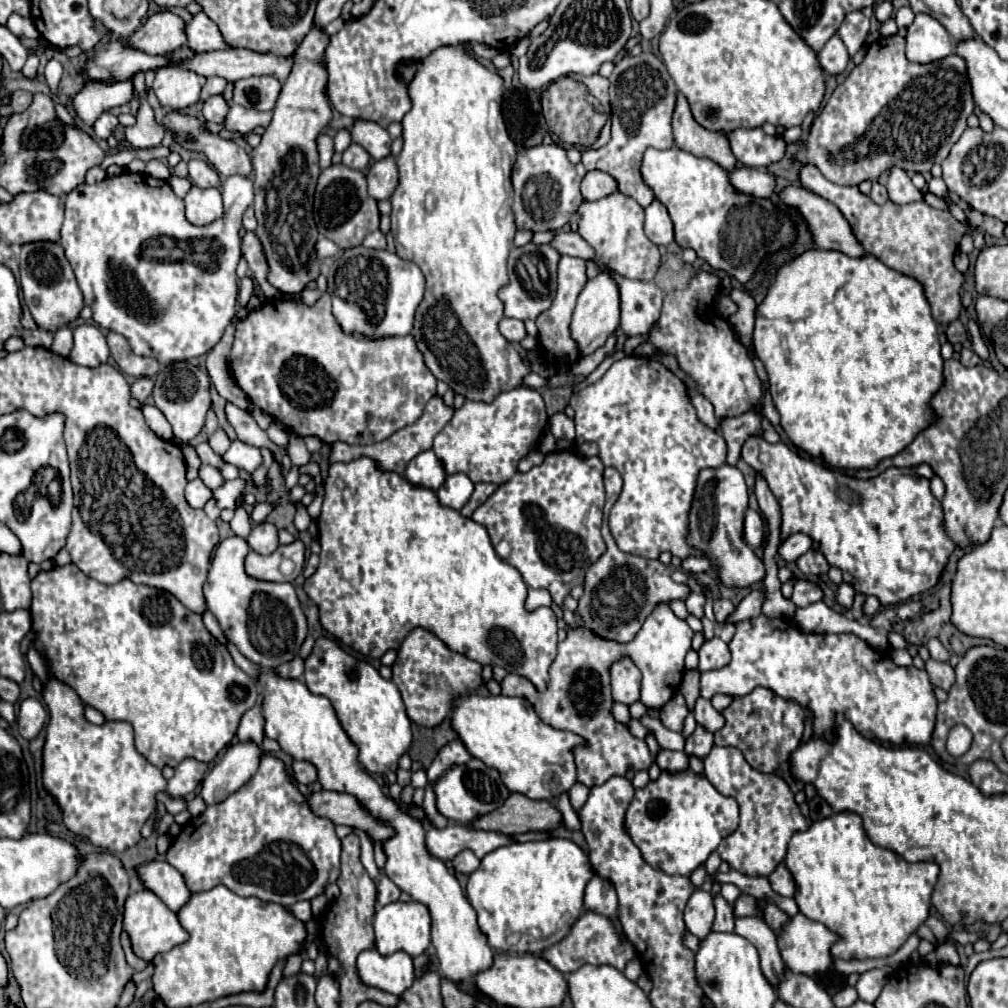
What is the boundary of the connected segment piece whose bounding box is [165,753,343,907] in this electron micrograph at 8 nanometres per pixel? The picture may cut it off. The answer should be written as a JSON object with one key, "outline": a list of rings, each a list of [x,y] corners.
{"outline":[[[263,753],[257,773],[237,793],[229,795],[217,805],[209,805],[199,817],[193,817],[183,825],[173,845],[167,849],[165,859],[185,877],[185,883],[193,893],[209,891],[223,883],[241,897],[257,897],[291,907],[301,899],[323,895],[325,887],[339,879],[341,849],[343,847],[335,833],[335,823],[311,811],[307,797],[297,789],[295,781],[289,779],[281,759]]]}

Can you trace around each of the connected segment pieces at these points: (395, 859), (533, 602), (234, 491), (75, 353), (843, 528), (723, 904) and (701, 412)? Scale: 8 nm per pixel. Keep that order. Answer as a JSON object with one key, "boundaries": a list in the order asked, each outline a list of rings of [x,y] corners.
{"boundaries":[[[[259,671],[265,735],[275,739],[283,751],[293,759],[311,761],[319,769],[319,783],[327,791],[345,791],[359,799],[371,815],[389,823],[395,829],[395,837],[383,843],[387,853],[385,873],[389,879],[415,901],[429,907],[431,913],[431,943],[435,947],[441,975],[453,983],[475,977],[477,973],[493,965],[495,951],[489,947],[487,937],[477,925],[477,913],[467,901],[459,881],[449,873],[443,861],[431,857],[425,849],[425,827],[407,815],[393,799],[385,797],[375,779],[361,771],[357,763],[357,749],[339,725],[339,719],[331,707],[331,701],[323,695],[315,695],[299,679],[285,679],[275,671]]],[[[529,589],[525,607],[527,607],[527,611],[535,611],[539,607],[551,607],[551,603],[553,603],[551,595],[545,589]]],[[[235,479],[235,481],[225,481],[221,487],[217,487],[213,491],[213,499],[217,501],[219,509],[237,509],[237,499],[243,491],[245,481],[243,479]]],[[[83,323],[73,329],[75,347],[69,353],[69,359],[83,367],[95,367],[109,359],[109,345],[105,341],[105,335],[97,325]]],[[[749,437],[743,445],[741,457],[755,471],[763,473],[771,493],[779,501],[781,541],[793,533],[807,533],[811,539],[819,542],[821,553],[829,565],[835,565],[843,571],[843,581],[851,583],[855,591],[879,597],[881,605],[895,605],[933,589],[941,579],[947,565],[947,553],[951,555],[955,545],[943,531],[943,509],[939,499],[933,497],[929,481],[919,477],[913,469],[889,467],[873,479],[857,479],[843,475],[837,469],[825,467],[811,457],[803,457],[785,443],[771,445],[763,437]]],[[[721,895],[715,897],[715,911],[717,911],[717,915],[715,915],[713,931],[731,933],[733,931],[733,907]]],[[[701,393],[691,395],[691,401],[693,401],[693,405],[695,405],[695,411],[697,411],[699,421],[701,421],[703,425],[711,427],[711,429],[719,429],[719,417],[715,415],[713,405],[711,405]]]]}

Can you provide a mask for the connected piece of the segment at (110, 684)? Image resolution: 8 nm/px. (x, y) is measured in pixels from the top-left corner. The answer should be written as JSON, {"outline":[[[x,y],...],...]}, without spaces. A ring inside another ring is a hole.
{"outline":[[[69,563],[65,567],[53,567],[51,571],[41,571],[33,579],[31,589],[33,589],[33,603],[31,603],[29,611],[31,611],[31,617],[33,617],[33,629],[37,631],[35,649],[43,657],[49,659],[49,667],[51,667],[53,675],[57,679],[65,681],[69,687],[73,687],[77,691],[77,695],[81,697],[81,701],[85,705],[91,705],[97,711],[101,711],[107,721],[127,721],[127,723],[131,723],[133,729],[135,729],[135,749],[149,763],[153,763],[159,769],[163,769],[165,765],[167,767],[177,767],[185,757],[195,757],[199,761],[211,763],[217,757],[217,753],[223,747],[227,747],[231,743],[231,739],[235,737],[239,721],[241,721],[241,715],[247,709],[251,709],[257,703],[257,699],[259,699],[257,683],[233,663],[229,651],[225,653],[225,645],[221,645],[205,629],[205,625],[201,621],[201,615],[189,611],[179,599],[175,599],[167,591],[153,589],[153,587],[147,587],[147,585],[135,585],[131,579],[123,579],[123,581],[119,581],[115,585],[105,585],[105,583],[99,583],[99,581],[87,577],[85,573],[81,573],[73,563]]]}

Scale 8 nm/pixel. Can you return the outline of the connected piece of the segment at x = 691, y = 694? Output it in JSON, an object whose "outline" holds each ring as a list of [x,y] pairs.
{"outline":[[[689,669],[689,671],[685,671],[685,677],[683,677],[681,695],[685,697],[689,709],[693,709],[695,699],[699,697],[699,675],[701,675],[701,673],[699,673],[697,669]]]}

